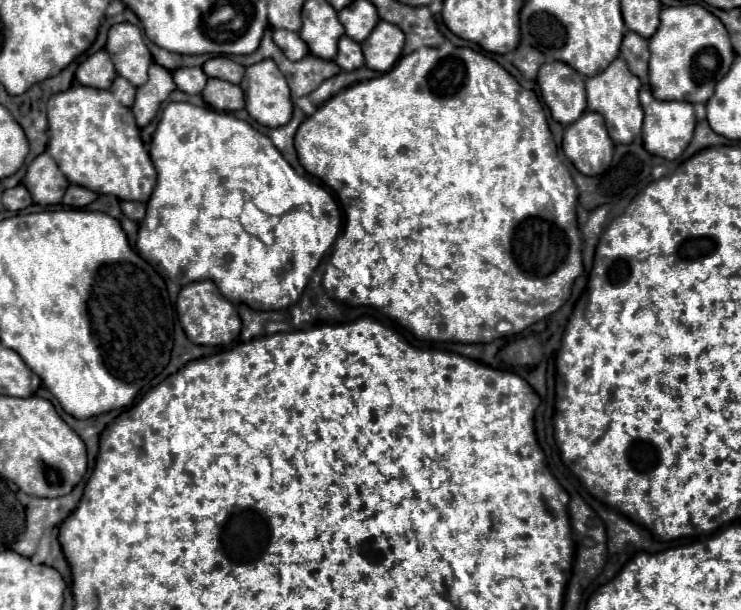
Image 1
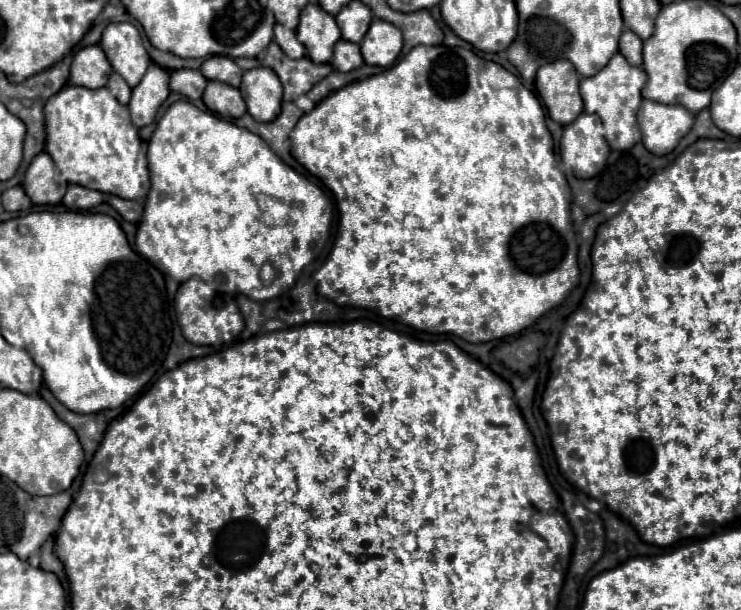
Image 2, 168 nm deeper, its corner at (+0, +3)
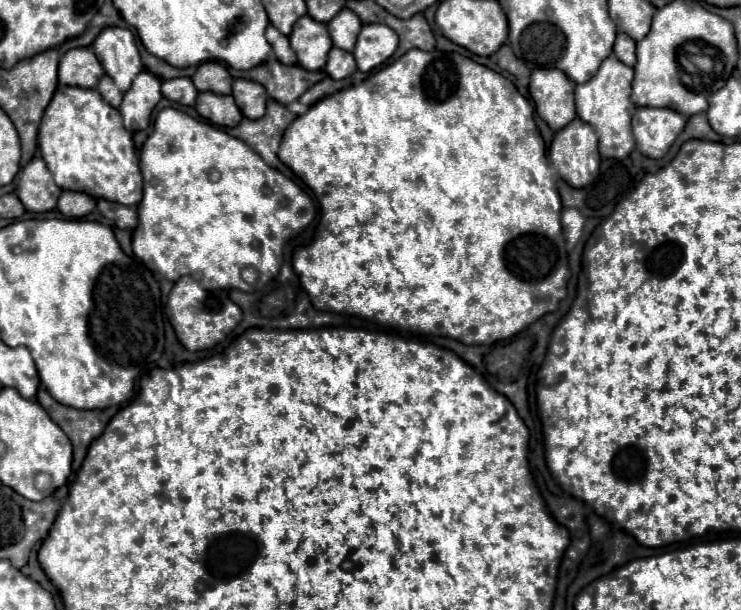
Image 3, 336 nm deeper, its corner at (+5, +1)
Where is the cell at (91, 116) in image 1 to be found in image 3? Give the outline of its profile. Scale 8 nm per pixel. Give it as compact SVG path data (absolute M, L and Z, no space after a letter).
M59 86L51 104L47 106L39 126L39 152L51 170L55 184L61 193L65 190L87 192L95 198L105 198L125 206L137 206L143 198L143 176L139 170L139 158L131 134L123 126L123 118L117 108L111 108L97 90L85 90L77 86Z

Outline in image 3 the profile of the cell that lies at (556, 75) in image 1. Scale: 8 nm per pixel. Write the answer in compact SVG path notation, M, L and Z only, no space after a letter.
M537 68L531 74L529 94L535 102L537 114L555 132L577 116L573 90L575 82L569 80L567 74L559 68Z

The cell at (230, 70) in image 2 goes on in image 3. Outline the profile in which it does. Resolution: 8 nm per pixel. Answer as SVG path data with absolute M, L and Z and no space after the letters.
M203 62L193 74L193 84L199 92L215 92L215 94L231 94L233 78L227 68L219 62Z

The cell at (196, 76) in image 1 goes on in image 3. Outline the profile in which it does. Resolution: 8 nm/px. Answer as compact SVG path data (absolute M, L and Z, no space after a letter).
M173 78L173 80L163 80L161 92L165 98L179 102L183 106L193 106L197 100L197 88L193 86L191 78Z

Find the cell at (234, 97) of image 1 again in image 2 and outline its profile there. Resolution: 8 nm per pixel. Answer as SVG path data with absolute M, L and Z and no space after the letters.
M208 82L202 100L208 110L220 114L222 118L240 118L246 112L246 104L242 100L240 90L222 82Z

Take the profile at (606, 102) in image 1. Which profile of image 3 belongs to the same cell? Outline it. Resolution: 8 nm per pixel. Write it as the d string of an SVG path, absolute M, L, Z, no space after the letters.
M609 56L599 66L597 74L575 88L575 104L577 116L591 124L599 136L599 152L603 158L623 160L635 146L631 136L631 116L635 112L635 104L631 102L631 82L633 82L633 68L619 62L615 56Z

